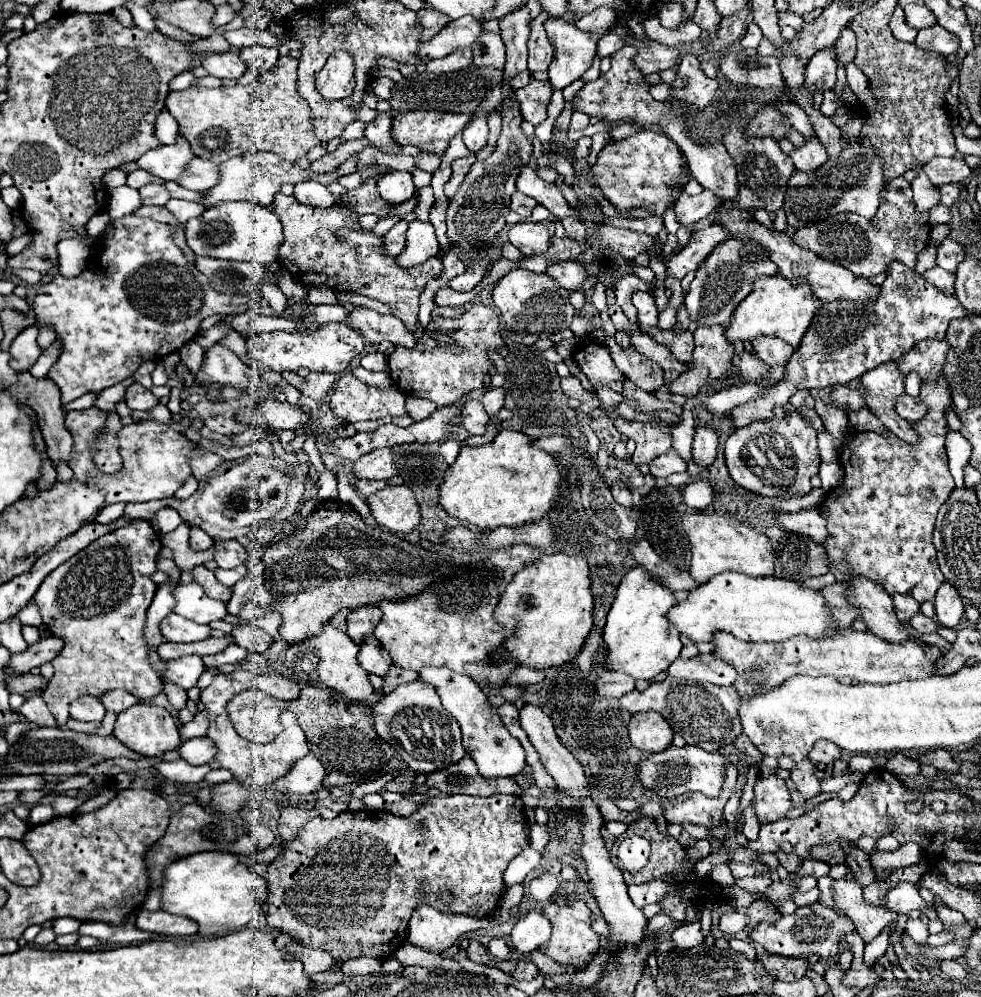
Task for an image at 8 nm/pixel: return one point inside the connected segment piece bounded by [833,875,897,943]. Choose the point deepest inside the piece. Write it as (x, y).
(869, 921)

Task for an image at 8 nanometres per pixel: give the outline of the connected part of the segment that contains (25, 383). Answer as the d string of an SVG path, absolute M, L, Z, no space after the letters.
M21 373L19 375L19 383L11 385L11 393L17 395L21 401L31 403L31 409L37 413L39 417L39 429L43 433L45 445L47 445L47 455L53 461L53 467L57 469L59 463L69 463L69 457L73 453L73 437L65 427L65 411L61 407L61 393L57 389L57 385L53 381L45 379L33 379L29 373Z

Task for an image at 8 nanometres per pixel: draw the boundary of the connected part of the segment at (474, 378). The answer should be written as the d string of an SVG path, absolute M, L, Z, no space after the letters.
M471 305L463 315L453 319L431 319L431 323L425 327L425 333L417 341L415 347L395 347L395 351L389 355L389 373L397 389L407 397L423 397L433 401L437 407L453 405L457 403L465 393L473 389L483 387L483 375L493 365L489 361L489 349L497 349L503 345L503 339L499 335L499 319L491 307L485 305Z

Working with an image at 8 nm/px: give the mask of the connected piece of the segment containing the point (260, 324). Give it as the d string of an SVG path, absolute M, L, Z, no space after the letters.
M254 317L250 320L250 329L253 333L269 333L269 331L293 331L295 321L285 317Z

